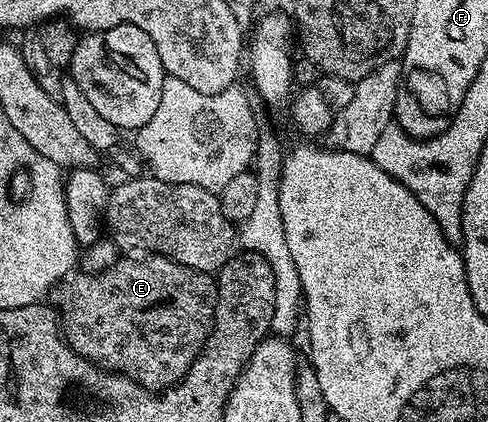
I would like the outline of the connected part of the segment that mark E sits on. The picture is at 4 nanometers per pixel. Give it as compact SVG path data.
M143 255L138 259L123 260L127 261L119 261L116 265L101 270L100 273L83 273L80 277L72 276L58 286L57 292L54 294L54 297L56 296L54 304L57 306L57 312L61 318L61 336L79 356L86 357L100 370L121 373L124 377L132 377L138 385L152 391L169 389L186 375L189 367L195 362L199 352L202 351L204 343L207 342L207 337L211 334L211 328L215 322L215 300L219 294L216 278L210 273L202 273L196 269L185 267L181 263L172 261L170 257Z

